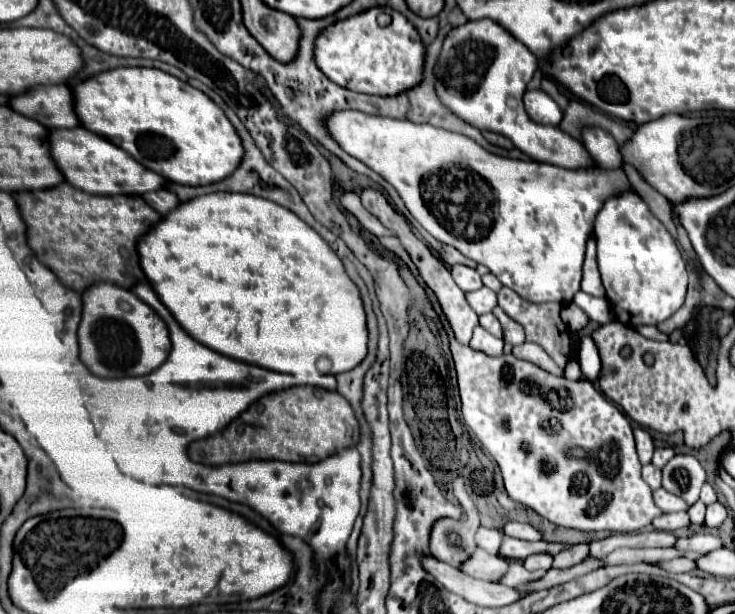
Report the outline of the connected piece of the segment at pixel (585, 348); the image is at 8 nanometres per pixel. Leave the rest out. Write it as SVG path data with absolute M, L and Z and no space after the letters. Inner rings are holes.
M580 336L578 340L578 364L582 370L582 378L588 378L590 382L598 380L600 374L600 356L596 350L596 344L590 336Z

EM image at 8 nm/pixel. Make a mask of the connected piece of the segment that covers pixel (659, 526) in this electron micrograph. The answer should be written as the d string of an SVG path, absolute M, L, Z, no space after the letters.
M686 512L662 514L662 516L658 516L656 520L652 520L652 526L654 526L656 530L668 530L668 532L678 530L678 528L684 528L684 526L688 526L688 524L690 524L690 520L688 520L688 514L686 514Z

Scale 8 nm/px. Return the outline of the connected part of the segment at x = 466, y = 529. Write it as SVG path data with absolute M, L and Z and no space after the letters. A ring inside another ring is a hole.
M440 518L430 532L430 552L450 566L460 566L476 548L474 532L476 526L470 522Z

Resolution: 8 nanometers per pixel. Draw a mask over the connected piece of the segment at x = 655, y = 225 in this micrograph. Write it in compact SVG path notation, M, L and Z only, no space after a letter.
M636 192L610 198L596 216L594 238L598 244L598 268L606 298L618 322L630 328L642 324L660 324L670 318L682 304L688 286L686 264L668 234L652 216Z

